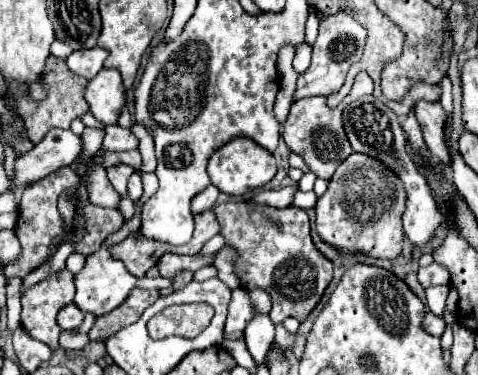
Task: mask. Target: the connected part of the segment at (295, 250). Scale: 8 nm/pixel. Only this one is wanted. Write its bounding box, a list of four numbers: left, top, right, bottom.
[213,200,333,324]

